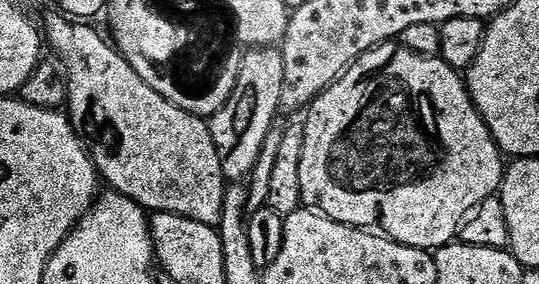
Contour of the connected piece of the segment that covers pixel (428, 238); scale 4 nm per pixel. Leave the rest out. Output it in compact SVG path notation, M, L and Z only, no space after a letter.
M400 42L381 44L378 48L364 52L331 87L325 89L309 105L304 121L303 158L299 161L299 190L302 205L320 212L322 216L329 216L340 224L351 224L355 228L366 230L378 228L390 240L397 240L400 244L412 248L436 250L444 244L454 243L467 210L474 204L481 204L483 198L494 195L501 187L502 178L505 177L507 164L503 159L503 153L487 130L479 110L473 105L473 99L469 96L469 89L462 73L451 67L440 56L415 54Z

